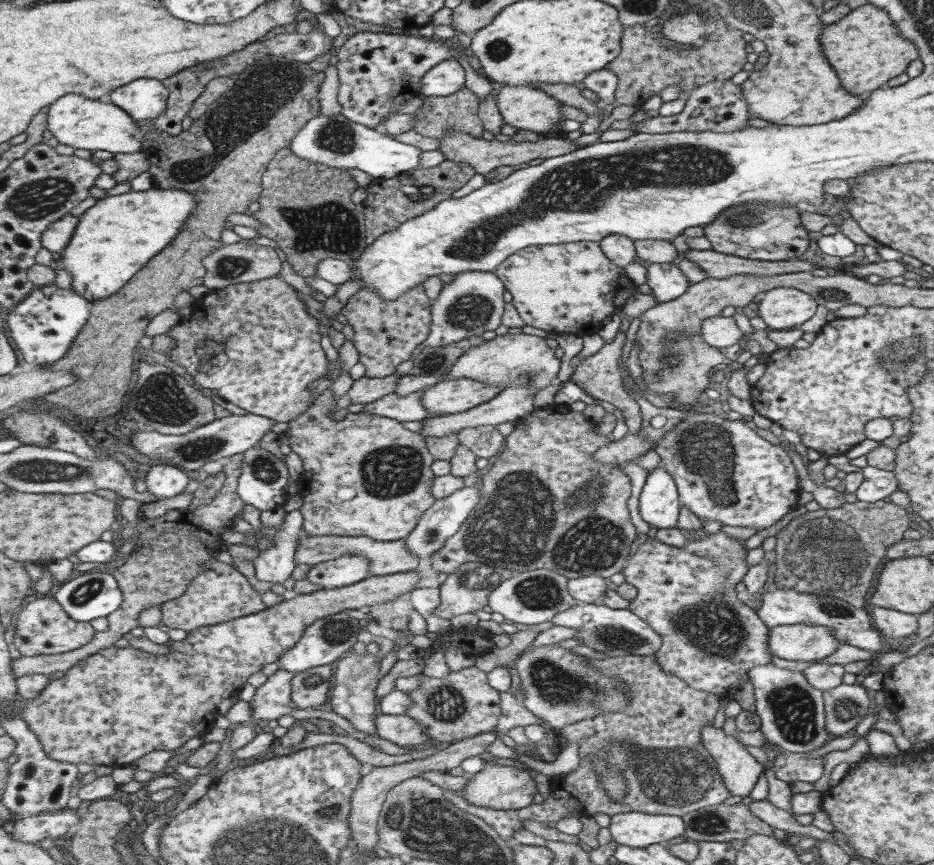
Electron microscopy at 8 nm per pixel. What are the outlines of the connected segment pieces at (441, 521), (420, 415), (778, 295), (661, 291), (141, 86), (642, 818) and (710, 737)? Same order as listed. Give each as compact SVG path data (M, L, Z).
M461 487L459 490L452 492L449 496L434 499L433 504L425 510L424 515L421 516L420 522L409 535L402 539L404 548L409 555L412 555L421 560L429 559L434 552L437 552L445 540L459 529L459 526L465 521L469 512L477 504L480 489L474 487Z
M423 391L413 392L407 396L387 394L382 398L365 404L361 408L361 413L381 416L399 422L421 421L428 417L427 409L421 407L421 394Z
M772 288L759 296L757 315L767 329L788 330L798 328L817 310L812 296L794 288Z
M673 263L645 264L645 284L651 288L651 294L658 303L677 298L691 285L684 274Z
M141 77L121 85L107 97L113 104L124 108L143 128L143 132L157 129L154 120L168 109L170 90L164 81Z
M624 812L610 817L608 830L617 844L645 848L682 836L684 824L681 816Z
M706 724L701 729L700 737L701 744L714 760L715 769L730 796L748 796L753 784L757 782L757 777L763 772L761 764L745 751L743 744L735 735L727 736L721 728L715 728L712 724Z

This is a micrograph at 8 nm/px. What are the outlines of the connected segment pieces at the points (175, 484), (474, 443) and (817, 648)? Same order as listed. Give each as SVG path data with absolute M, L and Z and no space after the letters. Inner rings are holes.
M165 463L151 466L146 475L148 490L161 499L181 494L189 486L189 480L185 469Z
M493 426L463 428L456 437L459 445L465 446L476 458L490 461L500 452L505 440Z
M799 623L769 628L766 643L769 652L786 661L819 661L830 656L843 643L823 625Z

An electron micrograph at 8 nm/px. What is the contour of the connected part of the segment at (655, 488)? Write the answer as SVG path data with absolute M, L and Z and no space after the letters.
M665 467L650 470L638 498L641 519L656 530L677 529L680 505L677 487Z

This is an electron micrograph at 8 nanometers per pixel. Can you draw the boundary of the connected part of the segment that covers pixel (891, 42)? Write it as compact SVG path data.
M869 3L850 10L837 22L825 25L819 34L819 43L822 55L835 71L840 86L845 92L855 95L879 89L890 78L904 73L906 66L918 58L915 45L901 39L901 33L886 12Z

